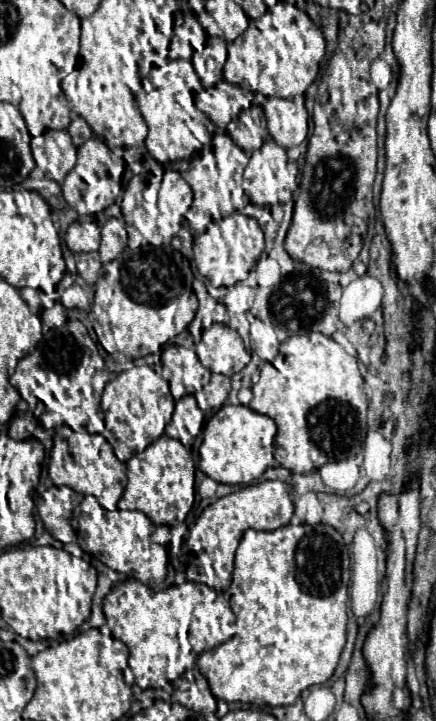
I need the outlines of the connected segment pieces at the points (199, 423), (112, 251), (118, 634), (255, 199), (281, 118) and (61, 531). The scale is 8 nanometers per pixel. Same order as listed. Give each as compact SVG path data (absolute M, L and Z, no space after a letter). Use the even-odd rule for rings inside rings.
M188 394L175 403L171 422L178 432L178 438L173 439L180 440L185 447L191 448L195 439L193 436L198 436L204 427L204 414L198 408L194 396ZM188 435L191 438L188 438Z
M110 218L104 226L102 226L102 242L100 242L100 258L102 262L110 262L114 260L122 250L126 248L126 228L122 220Z
M130 577L110 590L102 606L112 636L122 640L130 650L124 680L142 690L162 688L176 680L195 666L200 652L226 642L235 634L236 617L230 604L202 583L184 582L182 586L154 591Z
M272 140L264 142L264 146L250 156L250 162L248 162L246 170L244 170L242 183L244 192L249 198L248 204L274 206L274 204L282 202L282 194L294 188L294 182L292 182L292 176L290 176L290 172L286 168L286 162L288 162L286 152L282 148L278 148Z
M268 98L264 116L268 132L278 146L292 148L306 140L308 112L304 108L304 98Z
M50 486L36 500L37 515L45 529L62 544L76 542L76 532L70 524L76 494L68 486Z

